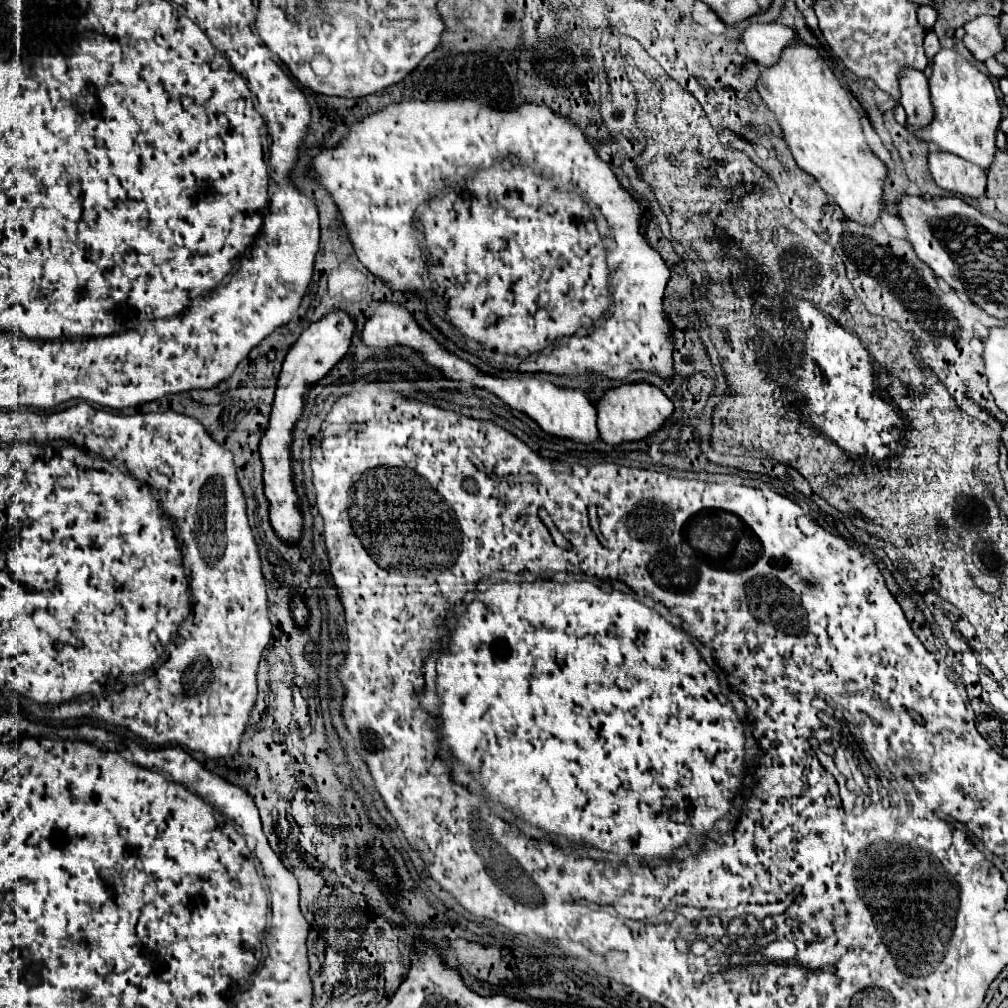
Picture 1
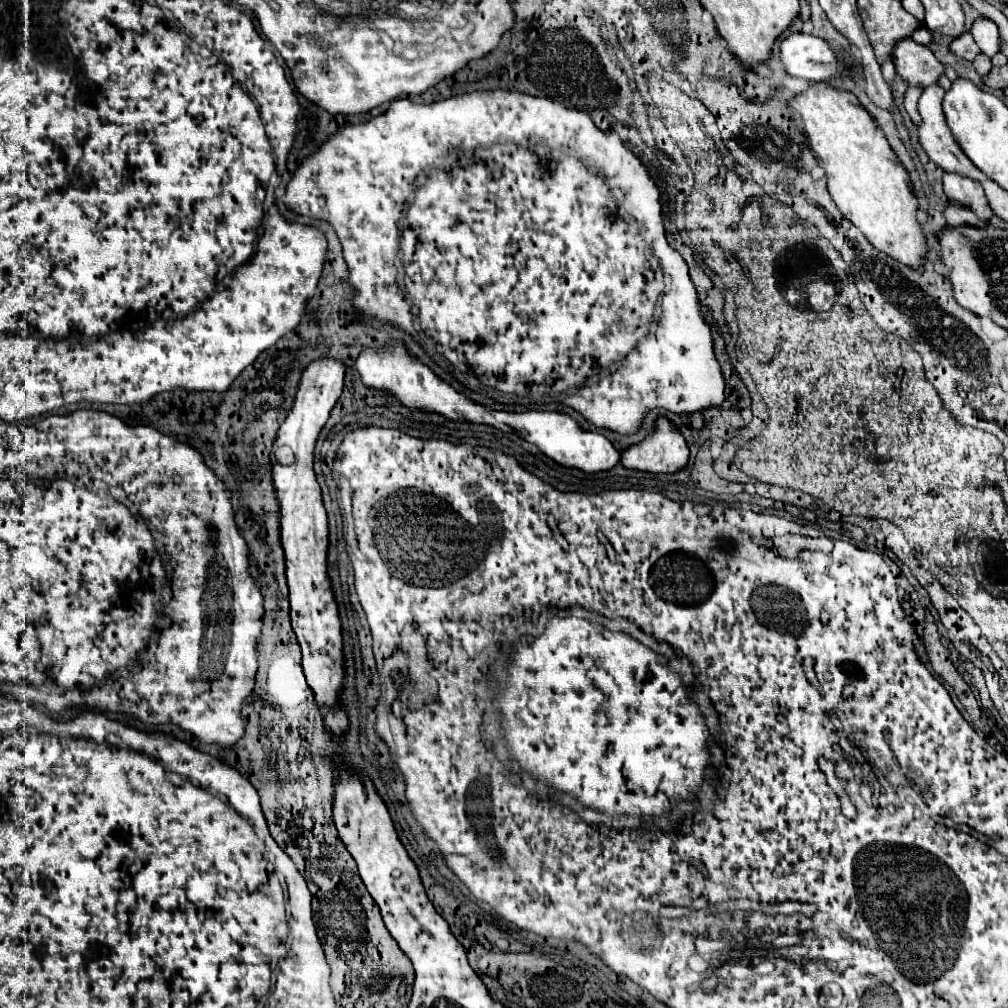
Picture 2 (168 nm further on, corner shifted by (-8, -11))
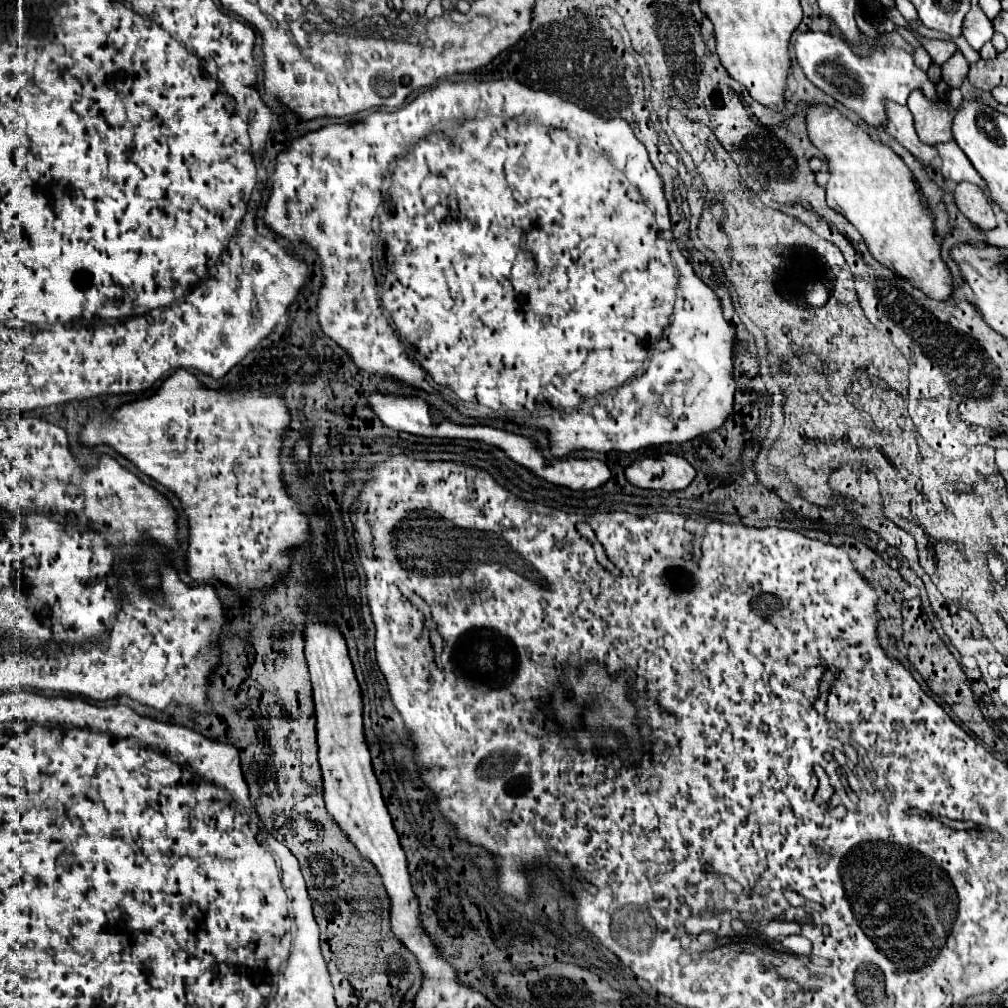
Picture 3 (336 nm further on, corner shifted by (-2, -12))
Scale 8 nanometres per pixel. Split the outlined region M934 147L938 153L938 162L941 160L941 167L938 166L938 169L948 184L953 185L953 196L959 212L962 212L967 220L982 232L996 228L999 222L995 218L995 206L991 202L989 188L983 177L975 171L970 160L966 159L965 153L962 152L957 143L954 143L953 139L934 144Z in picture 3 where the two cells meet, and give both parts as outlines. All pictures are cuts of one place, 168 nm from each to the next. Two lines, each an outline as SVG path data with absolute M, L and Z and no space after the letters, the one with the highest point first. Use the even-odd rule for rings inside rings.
M953 139L947 142L934 144L938 153L938 162L941 160L941 167L938 169L949 185L957 185L960 182L969 182L979 187L987 199L991 200L989 188L983 177L975 171L965 153L954 143Z
M960 182L952 187L959 212L962 212L976 228L984 232L998 226L999 222L997 222L994 213L995 206L991 200L986 198L985 193L979 187L969 182Z

